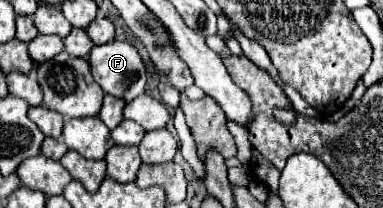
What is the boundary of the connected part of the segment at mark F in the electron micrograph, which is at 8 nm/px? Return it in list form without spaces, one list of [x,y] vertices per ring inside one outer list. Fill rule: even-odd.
[[[111,40],[93,46],[89,64],[95,82],[105,94],[131,102],[145,92],[145,64],[133,44]]]

